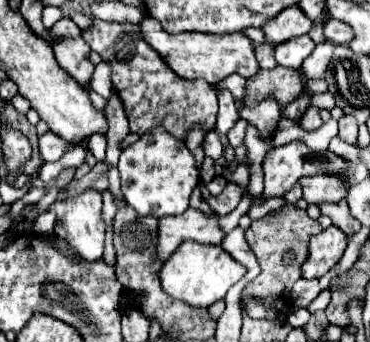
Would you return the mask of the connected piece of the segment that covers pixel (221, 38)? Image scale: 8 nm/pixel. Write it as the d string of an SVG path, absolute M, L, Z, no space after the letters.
M144 18L140 22L142 38L162 56L162 60L184 80L206 80L210 86L216 86L230 74L240 74L244 78L254 76L260 70L252 40L242 32L232 34L208 34L208 32L180 32L180 34L166 34L162 26L152 18Z

